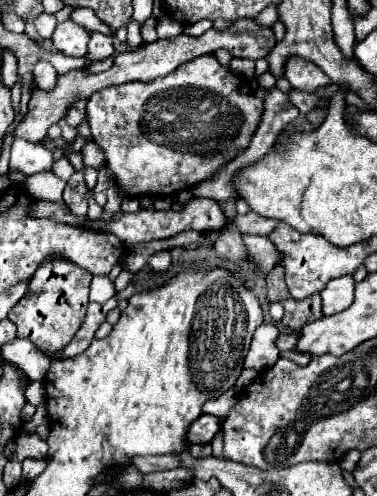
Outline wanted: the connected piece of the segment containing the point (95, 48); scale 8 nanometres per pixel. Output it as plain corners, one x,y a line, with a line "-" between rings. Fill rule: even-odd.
91,32
89,52
87,52
87,58
89,58
91,62
105,60
105,58
107,58
107,56
111,56
113,52
115,52
115,46
113,46
113,36
111,36
111,34

